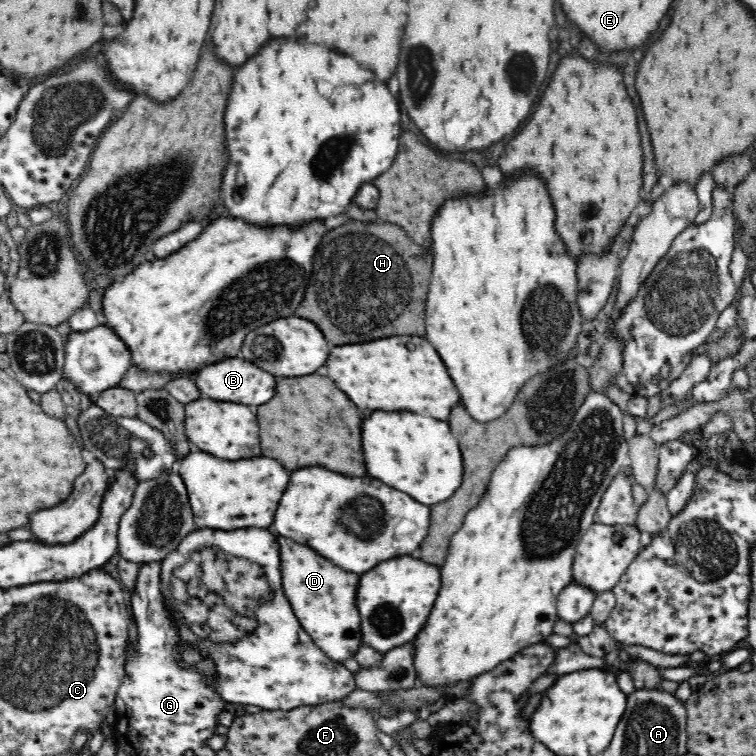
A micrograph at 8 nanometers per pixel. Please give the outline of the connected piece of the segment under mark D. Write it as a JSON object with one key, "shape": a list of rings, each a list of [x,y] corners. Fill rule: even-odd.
{"shape":[[[278,536],[276,542],[280,546],[282,586],[301,627],[328,659],[344,664],[344,660],[354,657],[364,645],[359,625],[360,613],[354,602],[358,576],[334,566],[330,560],[318,556],[312,548],[296,544],[288,538]]]}

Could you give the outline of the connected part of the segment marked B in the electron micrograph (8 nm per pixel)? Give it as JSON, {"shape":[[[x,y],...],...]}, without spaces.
{"shape":[[[228,358],[222,360],[218,364],[206,366],[198,372],[196,376],[196,386],[198,390],[212,398],[212,400],[220,400],[220,402],[236,402],[236,404],[246,404],[246,406],[260,406],[264,402],[268,402],[274,396],[274,388],[276,388],[276,380],[272,374],[260,370],[258,366],[254,366],[248,360],[242,358]]]}

